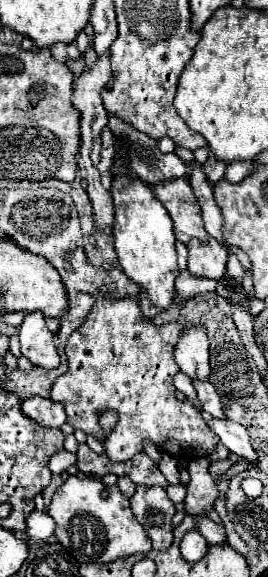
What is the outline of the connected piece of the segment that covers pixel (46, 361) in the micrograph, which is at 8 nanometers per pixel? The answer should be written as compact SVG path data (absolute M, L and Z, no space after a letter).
M28 313L20 325L22 355L42 369L54 369L60 365L60 357L54 345L54 335L46 327L42 313Z

